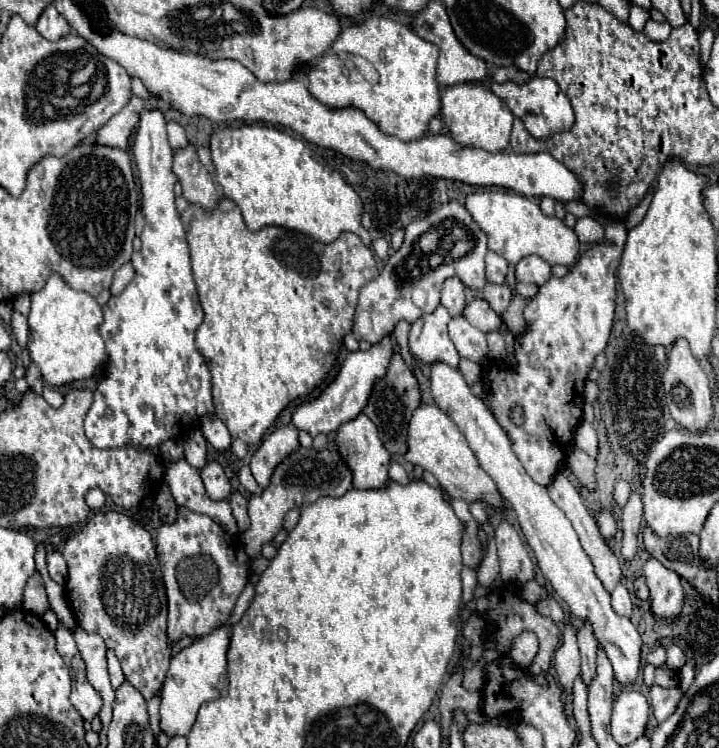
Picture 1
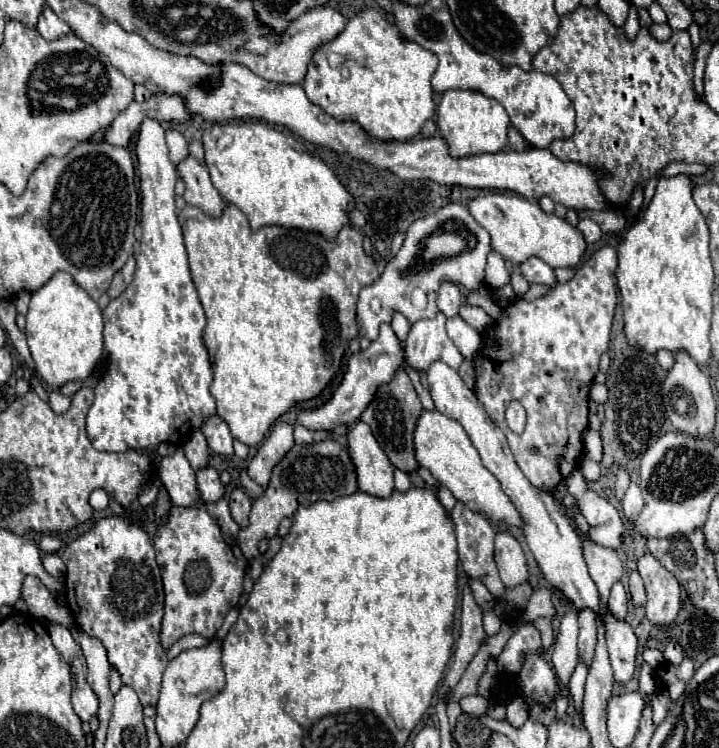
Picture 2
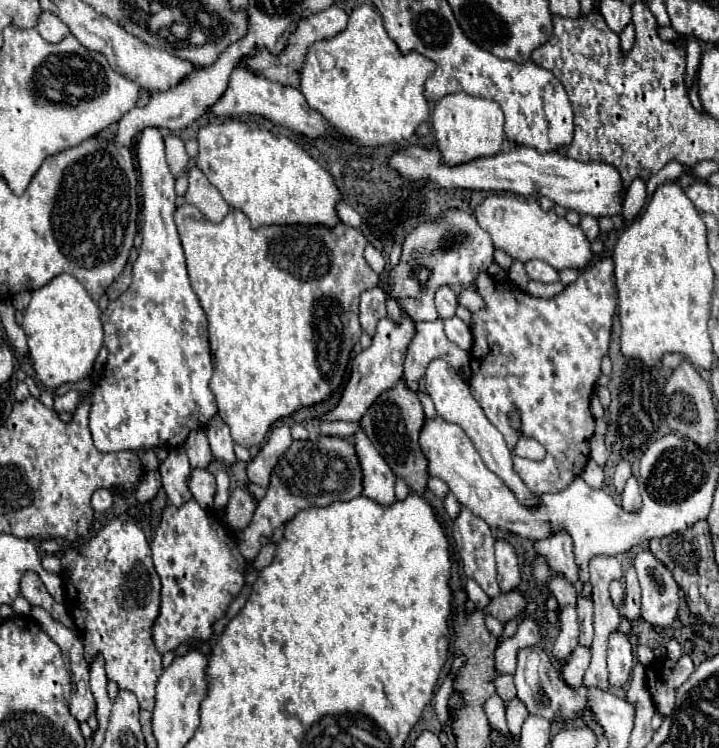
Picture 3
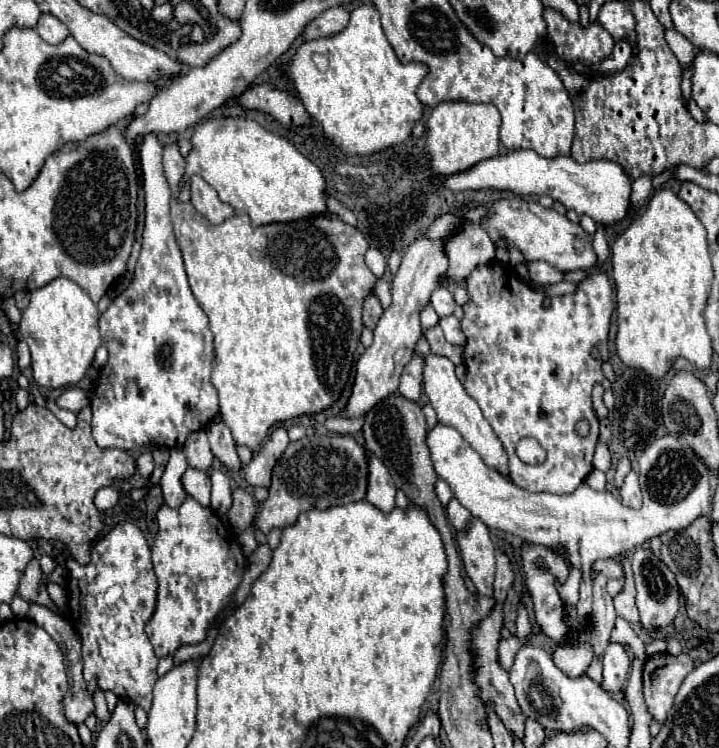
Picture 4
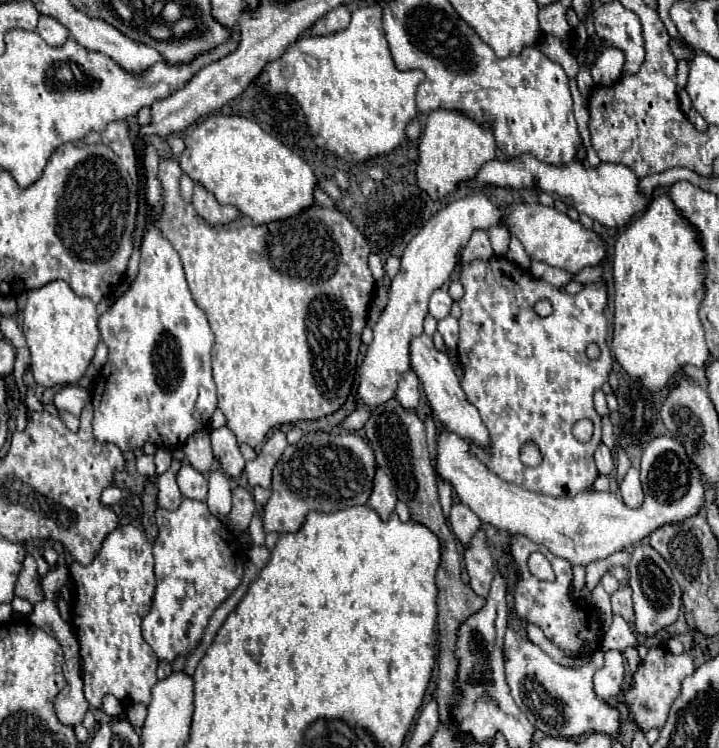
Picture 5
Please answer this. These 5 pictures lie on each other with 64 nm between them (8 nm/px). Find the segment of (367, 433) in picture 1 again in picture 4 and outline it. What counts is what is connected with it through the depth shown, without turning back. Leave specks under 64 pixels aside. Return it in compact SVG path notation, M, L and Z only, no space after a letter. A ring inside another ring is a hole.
M370 454L366 500L376 508L380 508L384 514L388 514L394 508L394 498L396 498L396 486L392 482L392 476L388 474L388 468L374 454Z

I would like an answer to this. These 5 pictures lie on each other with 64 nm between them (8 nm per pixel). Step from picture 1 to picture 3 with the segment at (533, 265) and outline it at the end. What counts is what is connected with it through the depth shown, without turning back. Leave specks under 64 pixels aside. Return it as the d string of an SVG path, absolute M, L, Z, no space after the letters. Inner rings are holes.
M544 260L526 262L526 272L532 280L540 280L540 282L546 282L546 284L558 280L558 272L550 264L546 264Z

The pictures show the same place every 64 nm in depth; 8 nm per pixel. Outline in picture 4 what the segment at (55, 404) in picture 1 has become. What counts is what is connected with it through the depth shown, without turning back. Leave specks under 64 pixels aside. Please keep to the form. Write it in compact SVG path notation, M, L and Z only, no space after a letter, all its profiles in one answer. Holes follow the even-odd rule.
M72 386L72 388L66 388L66 390L60 394L60 398L56 400L56 404L58 404L60 408L66 408L66 410L78 414L86 404L90 404L90 398L88 398L88 394L86 394L84 390Z

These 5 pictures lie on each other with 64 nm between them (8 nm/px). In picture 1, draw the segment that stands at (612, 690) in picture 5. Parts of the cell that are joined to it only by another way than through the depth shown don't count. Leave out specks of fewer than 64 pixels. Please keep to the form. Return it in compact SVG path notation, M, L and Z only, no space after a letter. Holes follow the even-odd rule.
M436 362L430 370L430 390L434 396L434 402L440 410L444 410L456 426L464 432L470 448L480 460L480 466L492 476L496 482L500 494L512 504L518 522L522 526L522 532L526 536L528 546L534 550L538 566L546 580L550 580L552 588L560 594L560 598L570 606L572 614L576 614L580 620L588 620L594 628L594 636L598 638L600 646L606 650L612 666L614 676L620 684L632 684L640 670L640 648L642 638L636 632L630 618L618 616L610 606L610 594L604 590L602 582L596 578L592 570L592 562L584 554L578 534L572 528L566 514L552 502L548 490L532 478L528 478L526 470L520 466L518 458L512 452L510 440L506 432L500 428L500 424L494 420L490 410L484 406L484 402L474 396L464 382L462 374L456 368L450 368L448 364Z

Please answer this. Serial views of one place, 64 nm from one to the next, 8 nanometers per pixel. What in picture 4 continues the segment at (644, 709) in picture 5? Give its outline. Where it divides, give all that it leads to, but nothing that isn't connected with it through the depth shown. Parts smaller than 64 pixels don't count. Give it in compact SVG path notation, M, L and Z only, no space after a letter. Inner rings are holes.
M654 654L646 660L642 672L642 696L652 720L664 724L668 710L674 704L676 692L682 680L694 670L694 662L688 654L670 656ZM652 668L652 670L646 670Z

